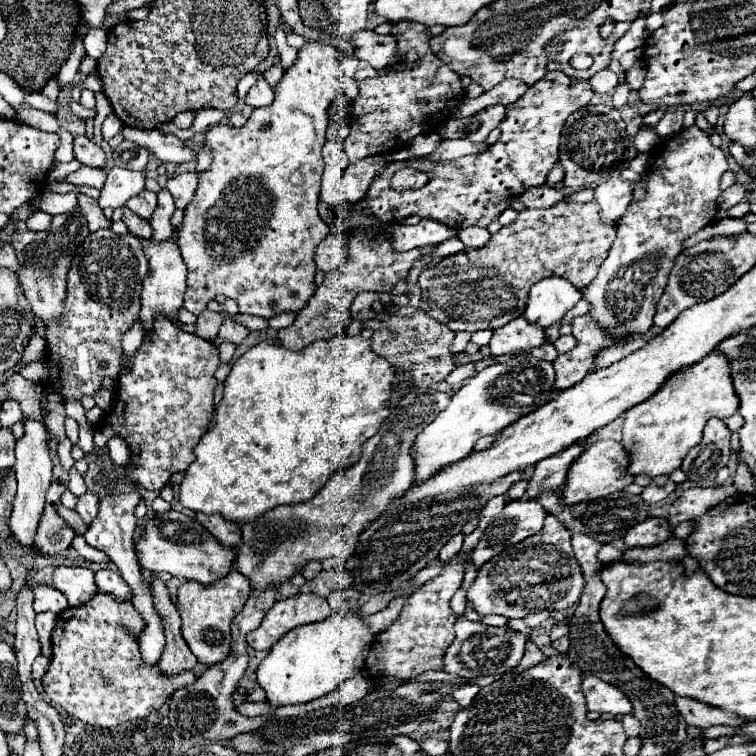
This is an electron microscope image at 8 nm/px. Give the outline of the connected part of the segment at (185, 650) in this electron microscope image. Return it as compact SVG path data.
M153 578L151 586L155 590L155 608L159 610L159 614L163 614L163 620L165 620L165 638L167 638L165 652L157 666L161 674L167 674L167 676L193 670L193 666L197 664L197 658L191 654L189 646L181 636L181 618L175 604L169 598L167 586L159 578Z

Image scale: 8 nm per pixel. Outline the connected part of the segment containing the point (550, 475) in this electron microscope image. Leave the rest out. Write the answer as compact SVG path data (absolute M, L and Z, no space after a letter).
M571 444L567 450L545 458L543 462L539 462L533 470L533 476L529 478L529 486L527 486L527 498L529 500L537 500L543 492L547 490L557 490L563 484L563 478L567 474L567 466L583 452L583 448L579 448L579 444Z

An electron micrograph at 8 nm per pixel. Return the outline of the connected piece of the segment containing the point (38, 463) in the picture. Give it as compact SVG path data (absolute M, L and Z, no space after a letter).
M25 418L25 434L17 440L15 444L15 456L17 456L17 464L15 464L15 476L17 476L17 496L13 502L13 514L11 514L11 530L15 534L15 538L21 544L31 544L39 518L43 514L43 506L45 506L45 492L49 488L51 482L51 470L53 470L53 458L51 458L51 446L47 440L47 426L43 420L33 420L33 418Z

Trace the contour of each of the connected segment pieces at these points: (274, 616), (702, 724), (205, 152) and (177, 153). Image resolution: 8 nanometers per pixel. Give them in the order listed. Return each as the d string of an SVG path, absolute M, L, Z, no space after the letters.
M295 594L291 598L275 602L275 606L263 618L261 626L247 634L247 642L255 650L271 650L271 646L289 630L301 624L319 622L329 614L329 602L319 594Z
M675 696L675 708L679 710L679 714L685 718L689 726L697 726L697 728L707 728L707 726L715 726L723 722L727 722L729 726L739 726L739 722L743 722L743 718L735 714L727 714L715 706L697 702L693 698Z
M193 142L192 149L194 149L198 154L197 166L195 171L199 174L199 172L204 172L205 170L208 170L212 162L212 155L210 150L205 146L205 142L201 144Z
M125 126L123 128L123 138L141 146L141 148L147 148L163 164L167 164L167 162L181 164L181 162L193 160L193 150L191 148L185 148L183 142L175 134L165 134L159 128L143 130L143 128Z

